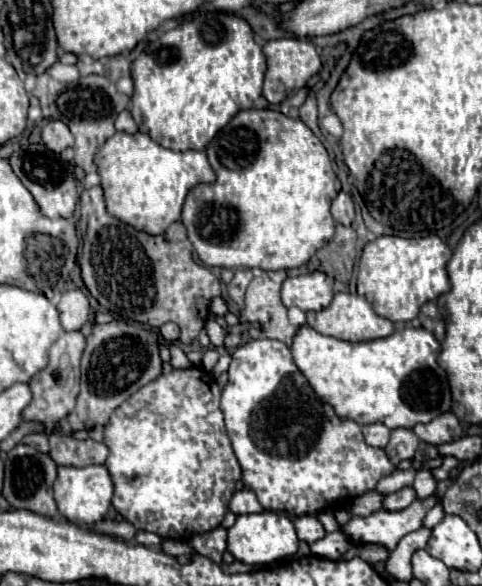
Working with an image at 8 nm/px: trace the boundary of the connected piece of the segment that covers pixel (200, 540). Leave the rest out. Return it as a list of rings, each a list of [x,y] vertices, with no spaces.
[[[217,527],[213,531],[207,531],[207,533],[199,533],[199,535],[193,535],[189,545],[193,551],[221,563],[221,555],[225,551],[225,541],[227,541],[227,531],[223,527]]]

